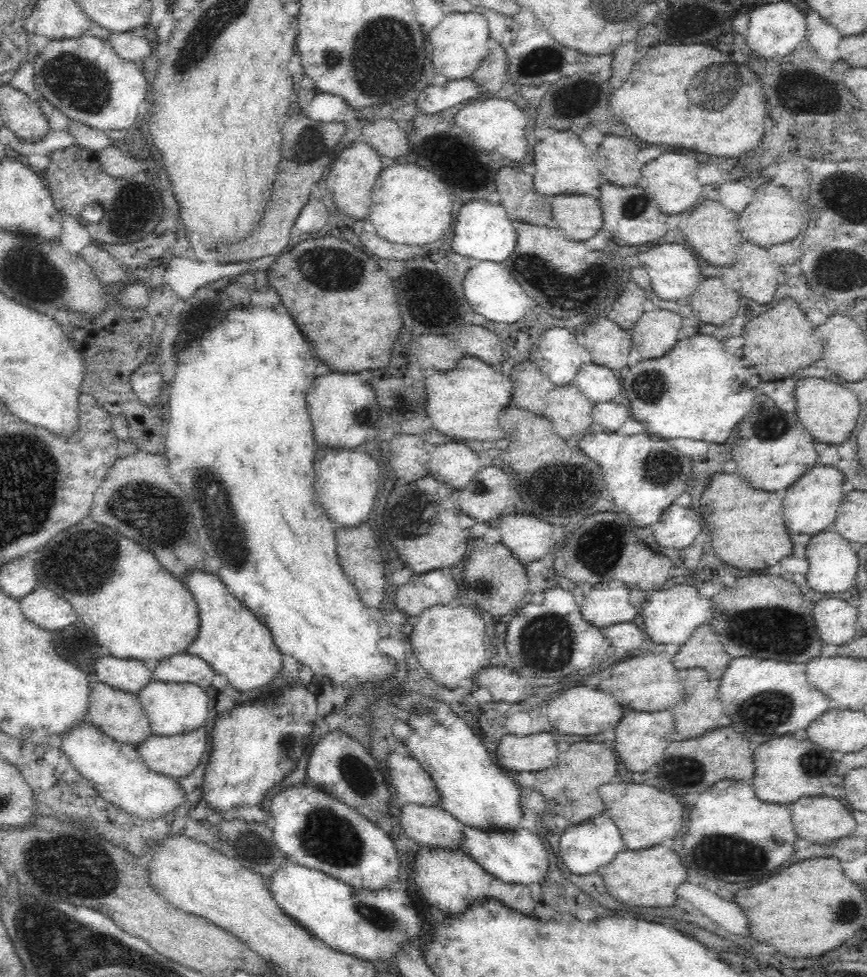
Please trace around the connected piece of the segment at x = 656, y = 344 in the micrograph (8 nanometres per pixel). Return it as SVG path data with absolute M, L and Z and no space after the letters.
M656 307L650 311L644 311L638 318L636 326L628 330L633 340L632 348L639 352L642 359L661 357L678 342L678 332L682 326L681 316L671 310Z

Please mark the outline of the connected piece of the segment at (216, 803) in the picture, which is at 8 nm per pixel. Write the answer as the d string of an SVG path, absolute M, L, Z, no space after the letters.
M286 683L281 689L273 691L270 695L257 694L255 699L248 700L248 702L242 702L242 704L238 704L238 706L230 708L230 710L228 710L228 714L221 714L218 712L212 732L213 747L212 751L207 754L208 764L205 767L203 776L203 796L207 802L207 805L212 808L212 810L219 812L220 817L222 817L227 810L238 808L239 804L243 806L259 806L262 800L264 800L264 796L268 796L268 794L272 792L272 788L274 788L274 786L278 786L278 784L280 784L280 782L288 776L288 772L296 768L298 760L300 760L305 754L304 752L309 749L312 742L311 736L313 735L312 732L314 730L314 722L316 722L317 719L316 695L309 691L308 686L303 687L300 683L292 683L291 685Z

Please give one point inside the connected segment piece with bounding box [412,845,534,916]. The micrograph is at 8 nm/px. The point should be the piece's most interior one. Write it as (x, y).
(451, 880)

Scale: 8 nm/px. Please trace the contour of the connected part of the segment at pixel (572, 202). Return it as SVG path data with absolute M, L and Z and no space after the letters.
M552 195L549 201L555 226L568 239L586 241L603 228L600 201L593 195Z

